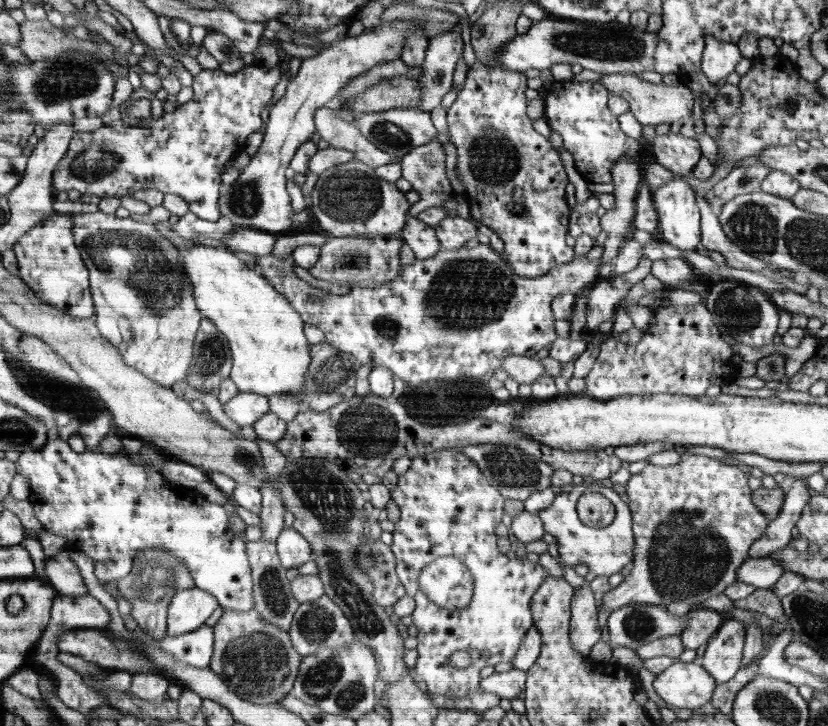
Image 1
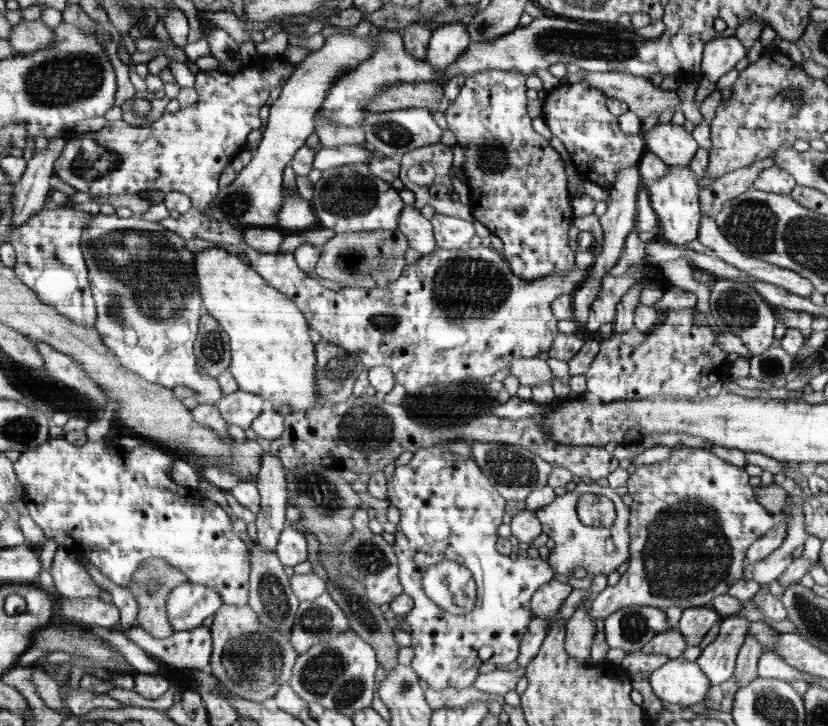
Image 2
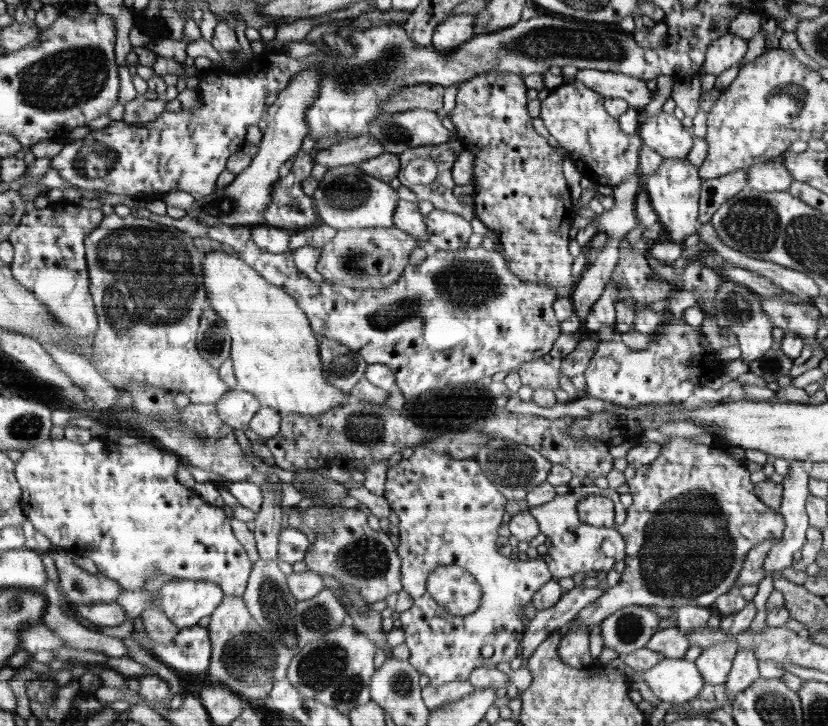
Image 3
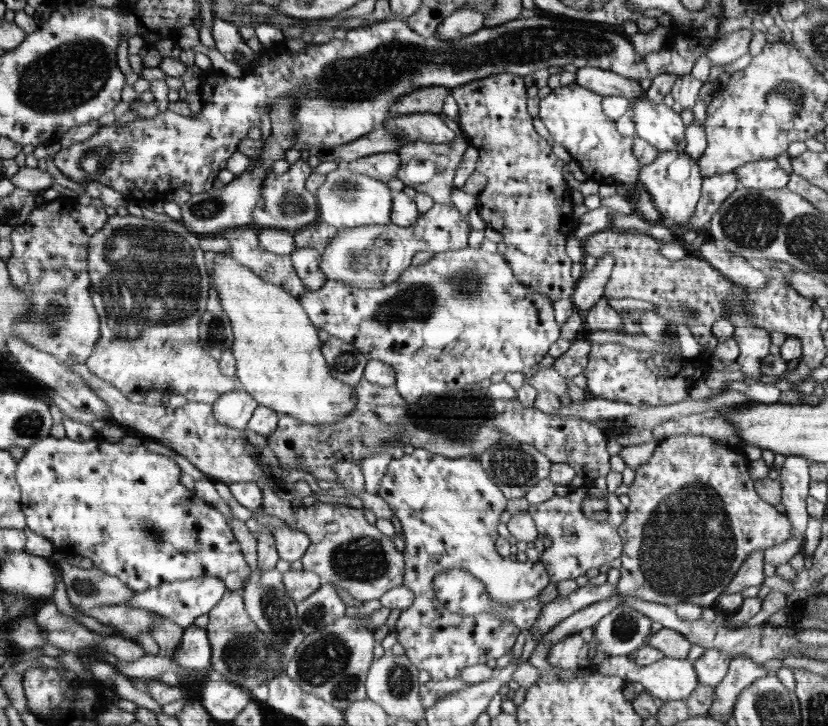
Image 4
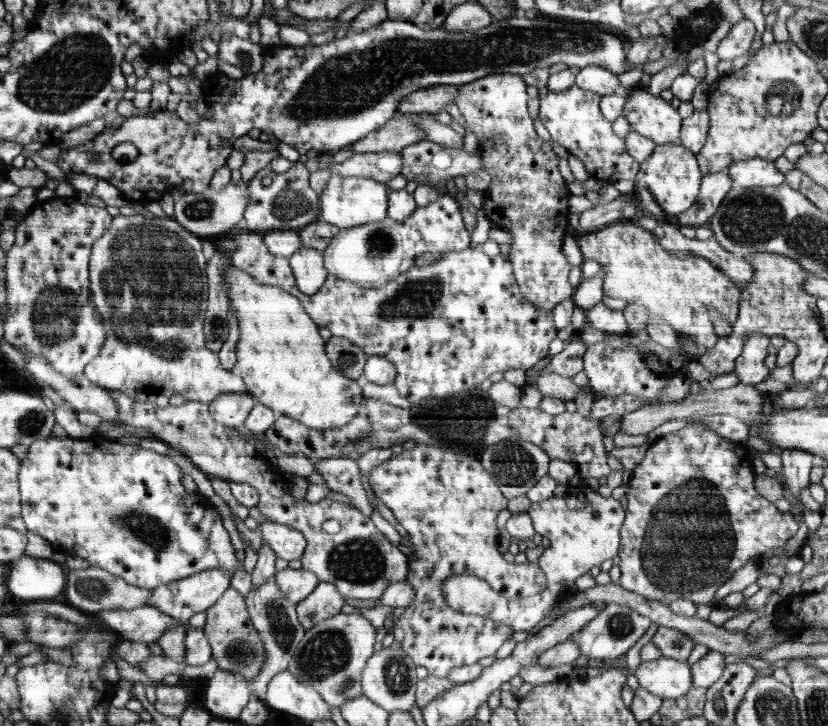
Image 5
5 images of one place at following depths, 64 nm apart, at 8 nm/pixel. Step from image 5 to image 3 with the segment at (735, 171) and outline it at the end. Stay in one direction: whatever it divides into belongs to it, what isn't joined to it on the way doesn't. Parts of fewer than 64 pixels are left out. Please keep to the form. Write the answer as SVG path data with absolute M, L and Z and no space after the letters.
M774 161L758 163L747 170L747 184L761 192L786 191L794 179L783 164Z

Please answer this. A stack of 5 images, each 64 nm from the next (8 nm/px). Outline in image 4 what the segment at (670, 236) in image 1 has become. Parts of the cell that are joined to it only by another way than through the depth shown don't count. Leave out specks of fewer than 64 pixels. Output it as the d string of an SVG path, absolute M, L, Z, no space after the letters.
M659 152L654 164L642 166L638 184L651 193L652 200L665 218L666 225L670 226L676 235L681 236L683 231L692 230L689 218L696 210L702 186L702 174L698 172L696 160L692 160L685 152Z

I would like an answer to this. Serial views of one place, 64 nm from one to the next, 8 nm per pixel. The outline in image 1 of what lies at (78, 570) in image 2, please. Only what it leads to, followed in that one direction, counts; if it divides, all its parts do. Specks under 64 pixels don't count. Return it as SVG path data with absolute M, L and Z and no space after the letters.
M62 551L50 559L44 558L44 574L48 584L54 587L59 595L88 595L88 588L68 551Z

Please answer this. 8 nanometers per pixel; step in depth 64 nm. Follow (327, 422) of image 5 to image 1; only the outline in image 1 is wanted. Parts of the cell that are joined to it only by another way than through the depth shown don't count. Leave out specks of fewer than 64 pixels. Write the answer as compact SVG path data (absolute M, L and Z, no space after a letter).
M194 245L191 249L180 252L180 264L195 288L196 304L227 338L232 361L229 377L235 382L237 389L267 397L301 394L307 382L308 367L311 366L311 345L304 335L305 321L299 311L282 293L278 294L262 275L258 276L236 254L224 247Z

